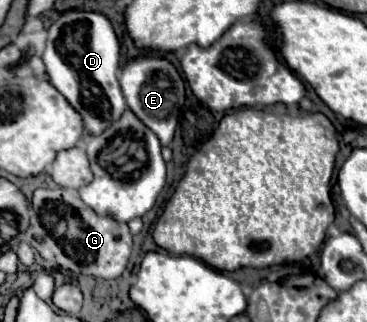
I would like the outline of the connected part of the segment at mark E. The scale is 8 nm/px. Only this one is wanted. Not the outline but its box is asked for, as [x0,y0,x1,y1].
[120,54,186,146]

